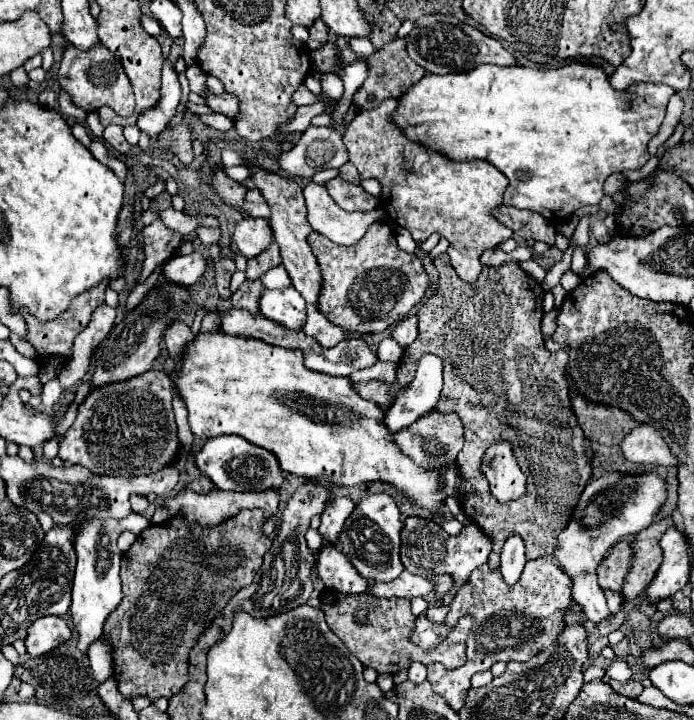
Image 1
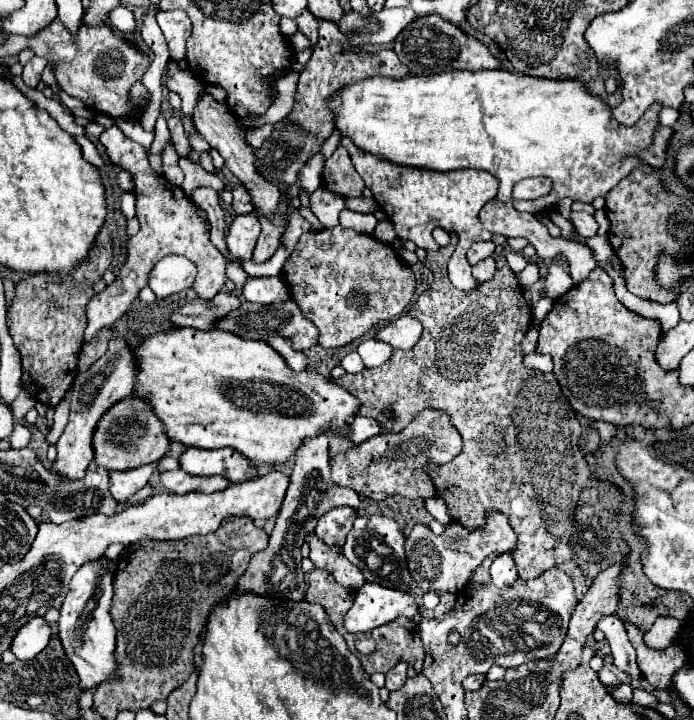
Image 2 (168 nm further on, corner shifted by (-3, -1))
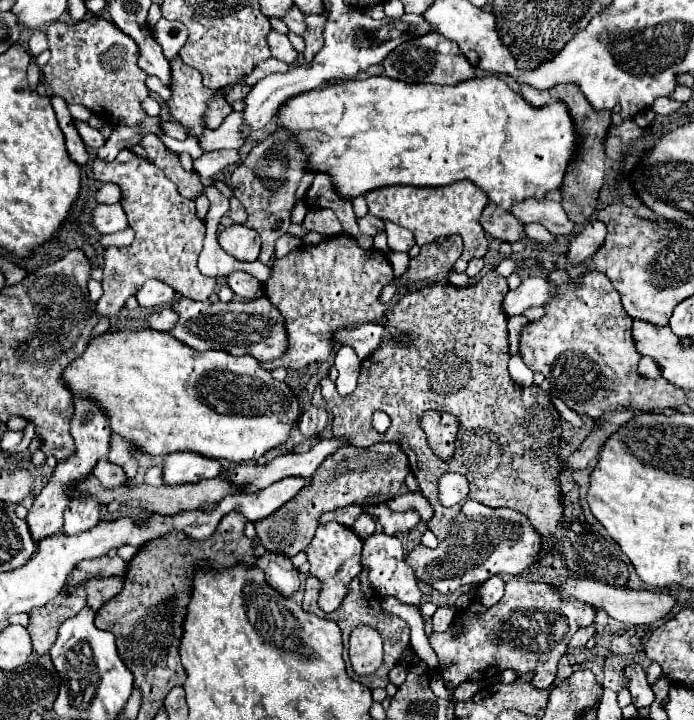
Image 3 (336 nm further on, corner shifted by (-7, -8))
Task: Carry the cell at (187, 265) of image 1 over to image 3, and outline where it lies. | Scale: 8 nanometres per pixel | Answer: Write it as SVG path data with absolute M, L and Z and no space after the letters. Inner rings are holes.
M148 280L144 282L144 286L136 292L136 300L140 306L144 308L154 308L154 306L162 306L168 304L174 298L174 290L170 286L166 286L164 282L158 280Z

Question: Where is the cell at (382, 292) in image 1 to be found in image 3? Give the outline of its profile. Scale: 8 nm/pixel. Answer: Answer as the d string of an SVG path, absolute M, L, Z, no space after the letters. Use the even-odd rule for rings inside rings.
M346 234L330 236L324 242L310 246L302 244L284 258L272 260L272 274L262 284L264 296L280 310L288 330L288 350L272 362L262 362L266 370L292 368L300 370L310 362L324 362L332 354L332 334L338 328L380 322L388 304L378 300L382 286L394 278L394 270L384 252L370 248L362 250L354 238Z

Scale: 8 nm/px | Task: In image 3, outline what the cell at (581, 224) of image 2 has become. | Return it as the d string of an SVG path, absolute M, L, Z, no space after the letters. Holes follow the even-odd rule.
M524 198L522 202L516 202L516 206L512 206L510 214L514 214L524 224L538 222L552 234L572 234L574 230L574 224L568 222L564 208L548 198Z

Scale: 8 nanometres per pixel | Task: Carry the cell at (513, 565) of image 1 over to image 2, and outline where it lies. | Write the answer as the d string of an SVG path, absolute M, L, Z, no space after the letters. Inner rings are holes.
M500 555L490 567L490 575L496 587L510 587L518 579L518 571L512 555Z

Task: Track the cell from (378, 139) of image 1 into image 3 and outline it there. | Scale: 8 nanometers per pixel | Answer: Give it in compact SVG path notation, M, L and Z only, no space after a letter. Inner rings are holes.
M460 180L442 188L390 186L390 188L368 192L366 202L368 202L368 214L382 220L390 220L402 228L408 228L414 234L418 246L424 246L426 242L432 242L440 236L444 238L452 234L462 236L464 252L454 264L456 272L464 272L472 258L482 258L488 250L488 240L480 226L480 214L488 204L488 196L468 180Z

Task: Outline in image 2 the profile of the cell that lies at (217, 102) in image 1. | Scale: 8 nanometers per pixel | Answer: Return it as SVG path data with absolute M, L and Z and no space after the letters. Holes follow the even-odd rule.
M170 61L166 85L170 91L182 97L182 115L184 119L190 119L196 103L200 101L200 95L206 93L206 85L200 79L196 79L190 71L180 71L174 61Z

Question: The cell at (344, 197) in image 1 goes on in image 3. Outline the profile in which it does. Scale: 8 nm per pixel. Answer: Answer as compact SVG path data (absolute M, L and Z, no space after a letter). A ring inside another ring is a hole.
M366 214L364 218L358 220L358 228L366 236L376 236L378 232L384 232L384 222L380 218L374 218L374 216Z

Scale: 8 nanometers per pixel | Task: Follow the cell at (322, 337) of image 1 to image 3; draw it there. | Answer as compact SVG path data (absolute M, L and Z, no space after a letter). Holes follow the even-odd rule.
M260 296L256 300L232 300L228 304L224 302L194 302L194 300L188 300L188 298L180 298L178 302L172 304L172 310L176 310L178 314L178 322L174 326L174 330L170 330L168 334L174 334L180 342L184 342L186 346L190 348L196 348L196 350L224 350L228 354L234 354L234 356L252 356L256 358L258 362L268 362L268 360L274 360L274 358L280 358L286 350L286 330L284 330L284 318L282 314L278 312L276 306L270 304L268 298Z

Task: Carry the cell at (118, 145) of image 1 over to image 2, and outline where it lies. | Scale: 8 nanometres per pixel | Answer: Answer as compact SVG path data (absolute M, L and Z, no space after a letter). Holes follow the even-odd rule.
M112 125L100 135L100 143L106 147L112 163L124 167L136 177L134 193L136 193L136 217L140 219L140 231L128 241L128 261L122 267L116 281L108 285L102 293L96 293L86 307L88 327L84 333L84 345L90 343L100 329L116 323L126 313L126 309L138 299L140 291L148 285L148 275L152 267L166 255L184 255L196 263L198 275L194 281L194 291L202 299L212 299L218 291L224 289L224 281L226 281L226 259L210 243L208 225L198 215L196 207L180 187L172 185L168 179L164 179L162 175L156 175L150 169L146 149L140 143L134 143L128 137L124 137L124 133L116 125Z

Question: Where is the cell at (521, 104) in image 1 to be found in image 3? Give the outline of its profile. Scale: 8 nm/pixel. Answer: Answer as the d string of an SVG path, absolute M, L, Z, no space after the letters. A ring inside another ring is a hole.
M368 76L368 78L352 78L352 80L340 80L334 84L326 84L322 88L316 88L312 92L304 92L298 96L292 96L288 102L284 102L284 108L276 114L276 124L290 134L298 138L298 146L306 154L306 170L310 172L324 172L332 178L332 186L342 198L358 198L364 196L370 190L384 188L384 186L446 186L454 184L456 180L470 180L480 190L486 192L486 196L498 204L504 210L510 210L512 204L524 200L524 198L544 198L548 190L556 190L562 184L564 172L568 162L574 158L576 152L576 130L572 124L572 118L562 102L546 104L544 108L532 108L520 94L512 92L502 80L496 76L476 76L464 82L458 82L454 86L436 86L436 84L406 84L402 80L392 80L388 76Z

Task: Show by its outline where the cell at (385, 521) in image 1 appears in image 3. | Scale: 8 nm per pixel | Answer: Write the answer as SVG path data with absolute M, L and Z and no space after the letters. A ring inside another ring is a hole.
M374 532L370 538L364 540L364 550L362 550L362 566L368 568L368 580L374 586L374 590L382 596L394 596L400 602L408 606L422 606L422 590L418 588L418 580L404 562L404 548L396 536L388 536L384 532Z

